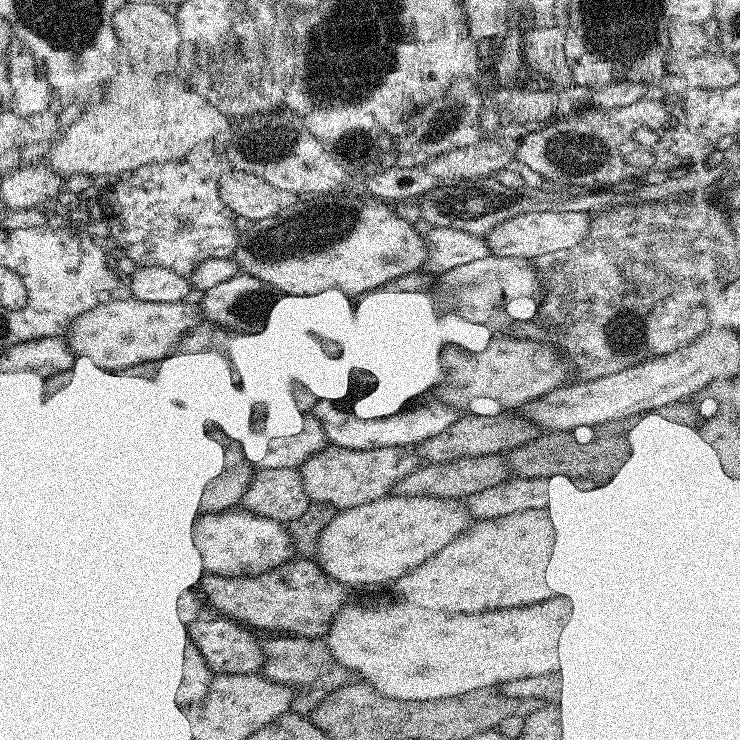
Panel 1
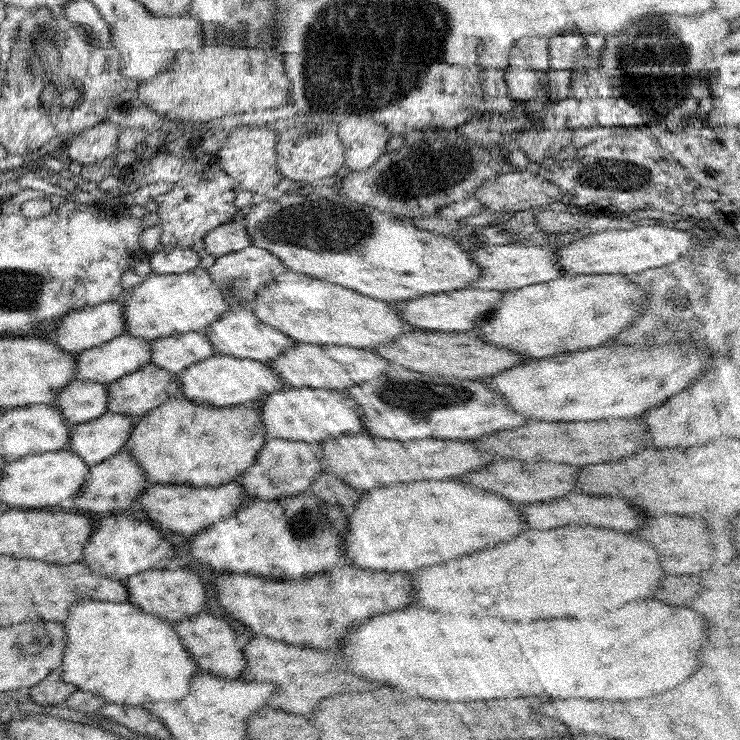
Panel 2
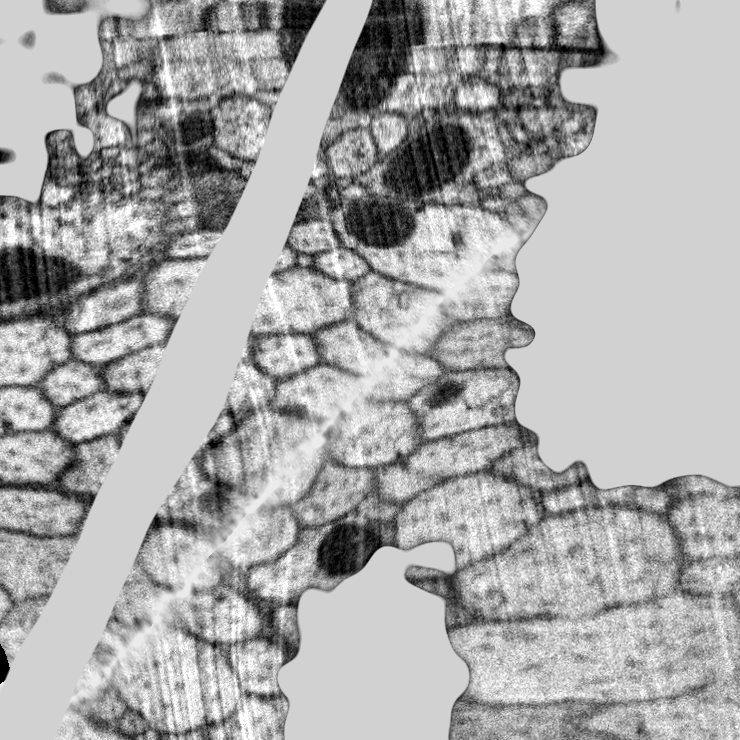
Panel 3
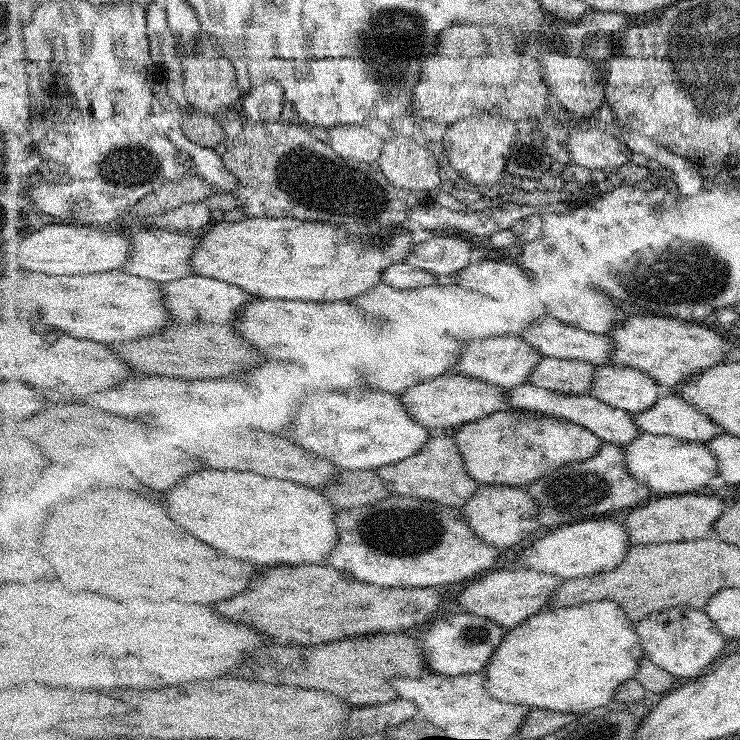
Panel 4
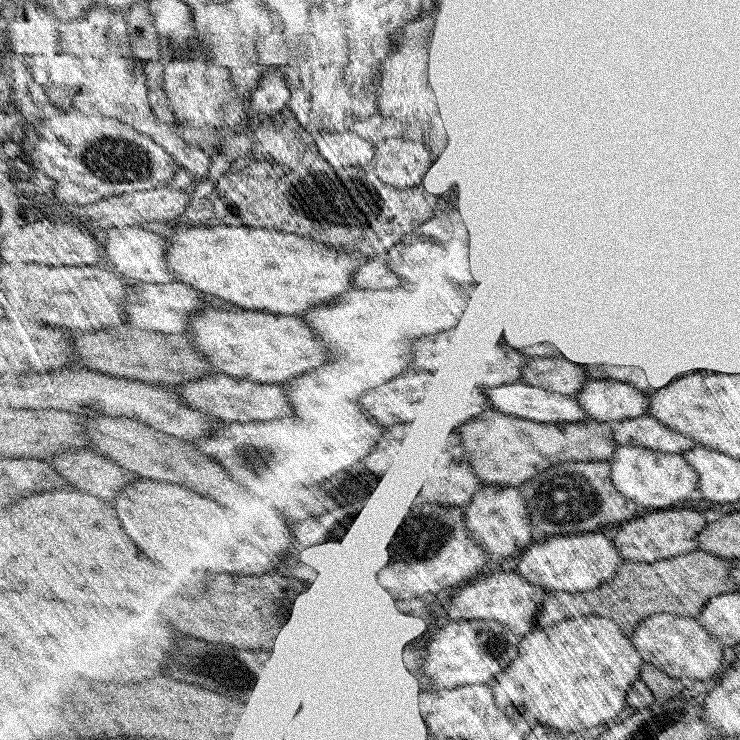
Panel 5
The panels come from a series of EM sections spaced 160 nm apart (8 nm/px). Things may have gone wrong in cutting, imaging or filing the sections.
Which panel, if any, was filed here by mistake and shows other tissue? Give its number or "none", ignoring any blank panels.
none

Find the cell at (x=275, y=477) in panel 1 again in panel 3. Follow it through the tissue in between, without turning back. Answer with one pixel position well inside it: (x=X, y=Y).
(x=330, y=495)

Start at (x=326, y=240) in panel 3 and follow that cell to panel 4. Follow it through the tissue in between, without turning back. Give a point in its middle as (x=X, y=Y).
(x=443, y=256)

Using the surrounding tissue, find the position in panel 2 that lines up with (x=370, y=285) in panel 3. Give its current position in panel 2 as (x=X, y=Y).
(x=301, y=286)

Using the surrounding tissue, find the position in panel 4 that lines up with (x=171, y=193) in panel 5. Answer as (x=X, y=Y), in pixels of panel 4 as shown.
(x=171, y=192)

